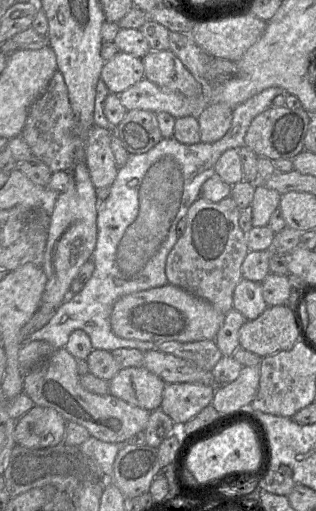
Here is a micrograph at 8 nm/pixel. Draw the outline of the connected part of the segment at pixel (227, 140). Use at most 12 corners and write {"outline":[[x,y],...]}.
{"outline":[[280,86],[233,108],[213,143],[163,138],[129,154],[97,208],[95,270],[28,340],[116,336],[128,294],[168,283],[178,222]]}

